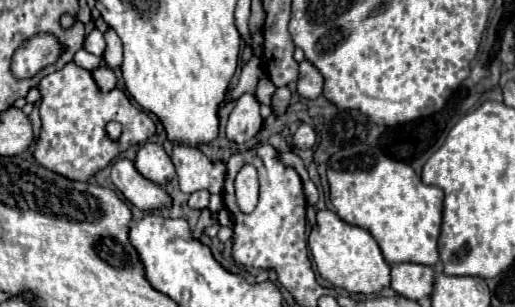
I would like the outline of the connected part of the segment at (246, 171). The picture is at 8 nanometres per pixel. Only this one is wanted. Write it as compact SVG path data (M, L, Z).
M246 164L237 178L235 178L235 198L241 208L241 212L253 212L257 204L257 194L259 194L259 184L257 184L257 172L255 167Z

